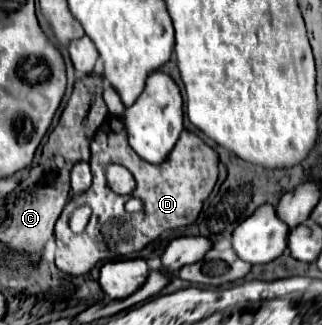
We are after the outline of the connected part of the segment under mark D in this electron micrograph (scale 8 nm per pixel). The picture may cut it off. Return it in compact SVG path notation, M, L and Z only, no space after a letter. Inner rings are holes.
M109 115L105 123L101 125L101 129L95 133L91 141L91 155L93 155L91 157L91 171L93 171L91 189L83 193L81 197L75 197L75 199L71 197L61 217L55 223L55 241L57 241L55 263L61 271L69 275L85 275L99 261L105 261L105 259L129 257L131 253L137 253L145 245L155 241L163 231L191 225L197 219L203 207L203 201L209 197L219 177L219 167L217 167L219 155L195 133L183 131L173 151L169 153L169 159L161 165L153 165L153 163L145 163L143 159L137 159L137 153L127 143L125 123L121 123L121 117L113 117L113 115ZM111 163L131 167L131 175L135 177L135 183L137 183L131 195L117 195L109 189L107 179L105 179L105 167ZM129 197L143 199L145 203L143 211L127 213L123 205L127 203ZM81 205L91 207L91 219L85 231L77 235L69 227L69 217Z

